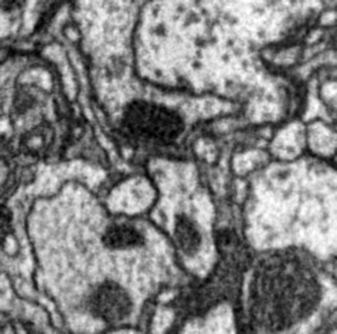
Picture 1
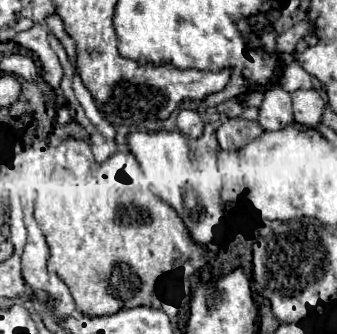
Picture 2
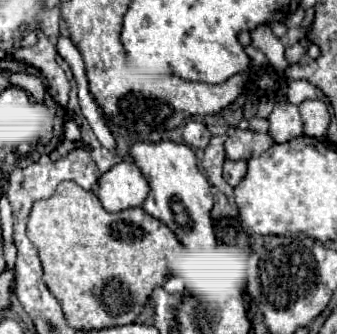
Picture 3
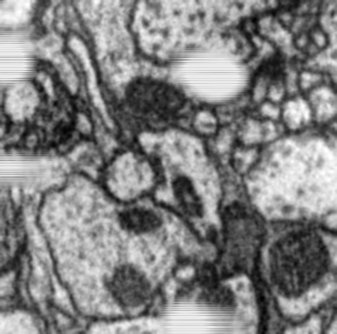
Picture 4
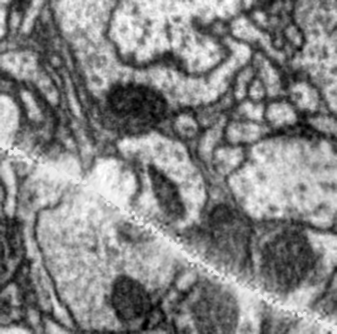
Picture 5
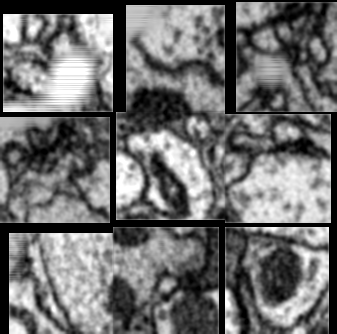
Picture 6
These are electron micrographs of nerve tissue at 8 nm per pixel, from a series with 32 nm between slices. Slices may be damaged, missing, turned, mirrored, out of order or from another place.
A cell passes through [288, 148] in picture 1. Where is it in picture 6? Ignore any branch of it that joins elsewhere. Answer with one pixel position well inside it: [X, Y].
[285, 131]

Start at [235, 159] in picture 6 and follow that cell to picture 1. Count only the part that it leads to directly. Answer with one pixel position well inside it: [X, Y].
[240, 188]

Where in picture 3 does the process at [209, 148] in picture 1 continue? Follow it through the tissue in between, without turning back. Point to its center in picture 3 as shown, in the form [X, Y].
[196, 135]

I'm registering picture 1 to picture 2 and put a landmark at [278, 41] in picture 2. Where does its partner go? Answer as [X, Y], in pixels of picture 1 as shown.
[297, 71]

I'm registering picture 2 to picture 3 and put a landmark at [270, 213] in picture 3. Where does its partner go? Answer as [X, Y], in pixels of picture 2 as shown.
[279, 197]

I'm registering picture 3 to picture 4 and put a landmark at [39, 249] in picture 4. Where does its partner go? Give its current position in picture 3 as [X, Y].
[28, 258]

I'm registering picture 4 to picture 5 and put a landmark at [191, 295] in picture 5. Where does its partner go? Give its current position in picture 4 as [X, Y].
[191, 285]

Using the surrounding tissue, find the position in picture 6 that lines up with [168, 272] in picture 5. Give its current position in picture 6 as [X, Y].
[152, 276]

